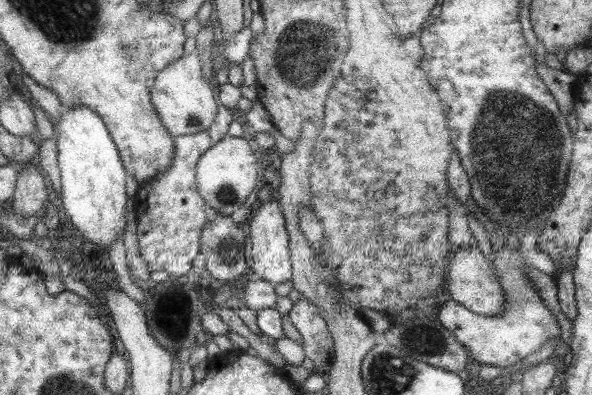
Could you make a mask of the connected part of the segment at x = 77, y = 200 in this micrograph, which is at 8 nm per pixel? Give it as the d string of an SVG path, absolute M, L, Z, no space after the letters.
M73 105L71 109L63 108L59 120L52 120L53 131L57 132L56 160L60 172L60 197L63 212L71 228L78 230L81 240L97 245L97 249L107 252L116 238L121 238L125 226L125 167L121 166L117 146L109 138L110 132L101 122L101 117L85 107Z

